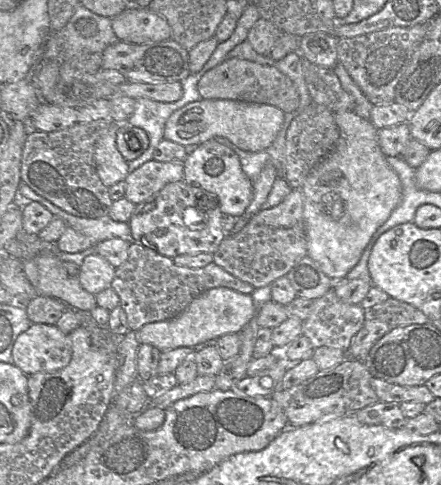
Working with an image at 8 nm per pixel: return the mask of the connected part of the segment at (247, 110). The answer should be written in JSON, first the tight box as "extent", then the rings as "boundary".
{"extent":[165,99,285,152],"boundary":[[[201,99],[176,110],[165,124],[165,139],[182,146],[200,145],[215,137],[224,137],[246,152],[268,149],[276,139],[285,113],[276,106],[230,99]]]}

